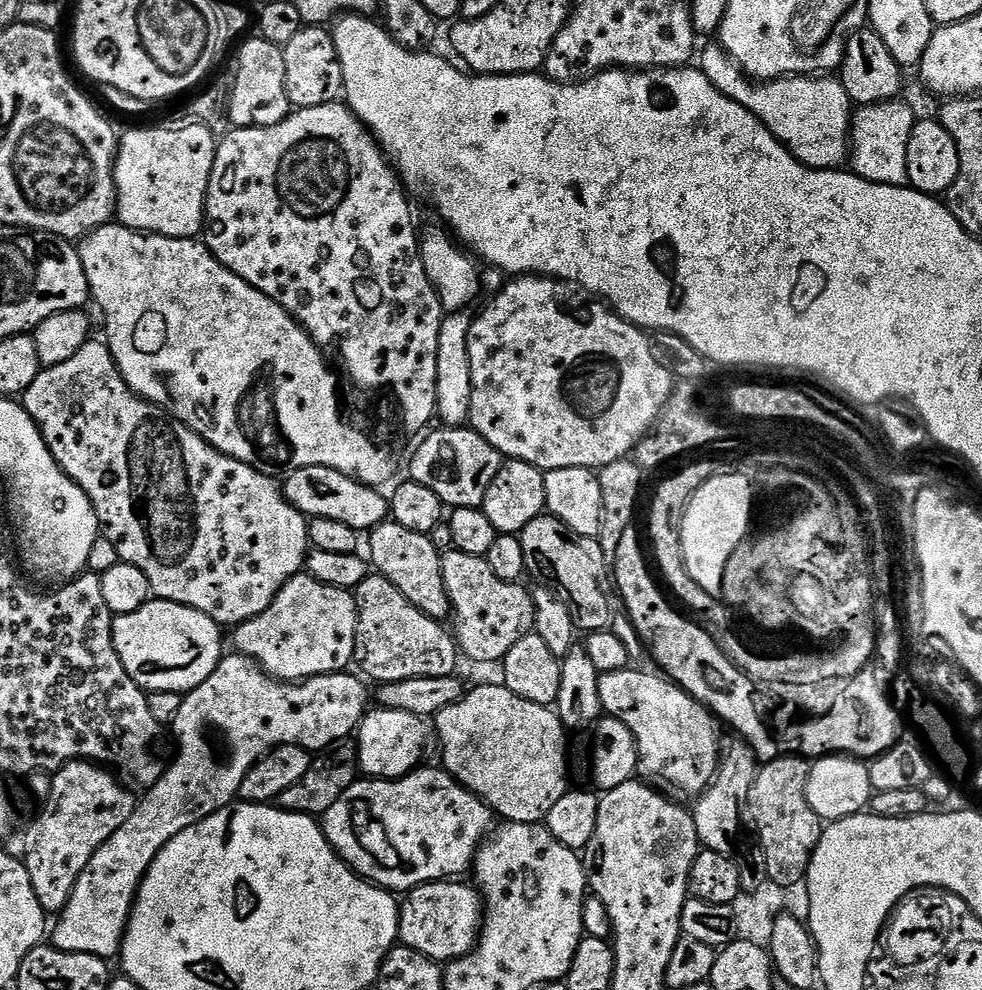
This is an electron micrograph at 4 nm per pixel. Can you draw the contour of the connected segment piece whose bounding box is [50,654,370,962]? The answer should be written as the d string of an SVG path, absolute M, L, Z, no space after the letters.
M243 654L231 655L232 656L225 655L214 670L214 674L210 674L210 678L206 678L206 682L202 682L194 691L184 696L182 710L178 710L178 718L174 725L174 731L176 731L176 757L174 757L173 760L171 757L170 763L164 769L162 778L157 780L155 784L151 785L151 787L145 791L148 793L146 793L141 800L139 797L138 803L132 809L132 813L124 819L124 825L120 827L94 855L92 855L90 862L82 870L82 874L78 878L78 882L74 886L74 890L66 902L66 906L58 913L57 920L60 921L57 922L56 929L54 929L53 932L51 929L50 932L51 947L57 948L59 952L90 954L91 956L99 956L100 959L105 962L111 961L111 956L112 959L119 957L120 947L124 941L124 931L126 930L128 919L132 913L132 903L136 901L136 891L140 889L140 883L144 881L144 875L150 870L154 858L162 850L162 846L166 846L166 842L170 842L170 838L182 834L182 830L194 826L202 818L206 818L210 814L214 814L218 809L233 803L233 801L237 799L240 787L242 786L242 778L246 778L246 774L249 770L251 770L267 752L271 752L274 748L281 748L283 744L297 744L298 747L306 748L313 754L319 754L339 744L340 741L349 739L349 737L359 729L361 720L364 719L366 713L369 711L368 688L363 684L365 681L361 679L359 675L356 675L357 677L348 676L349 673L347 671L331 672L328 676L312 676L309 680L285 682L269 676L263 668L253 663L247 656Z

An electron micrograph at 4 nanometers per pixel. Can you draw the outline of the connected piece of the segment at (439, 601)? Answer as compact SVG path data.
M385 522L371 529L368 538L366 548L368 544L371 567L385 576L411 604L418 606L418 610L433 620L443 621L444 615L449 615L450 605L440 569L442 554L433 546L431 535L406 530L406 526L398 526L395 522Z

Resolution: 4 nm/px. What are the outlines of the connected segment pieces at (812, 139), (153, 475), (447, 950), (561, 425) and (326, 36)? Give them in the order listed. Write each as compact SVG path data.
M718 42L699 49L698 67L726 98L746 106L754 118L758 118L786 146L786 150L798 162L808 168L840 170L850 160L850 133L854 105L846 94L842 82L828 74L815 76L781 76L778 80L761 82L740 68L740 63Z
M107 343L84 344L78 350L78 354L74 354L74 358L66 358L66 362L58 366L41 370L38 378L34 378L34 382L24 391L22 403L32 421L40 427L42 438L50 454L58 462L58 466L90 498L98 514L102 535L110 541L114 550L118 550L123 563L138 566L138 570L146 574L148 587L155 599L172 600L175 604L185 604L206 614L218 625L235 626L244 624L265 612L280 593L280 588L285 582L292 576L301 575L310 551L308 520L285 498L281 481L271 480L266 473L259 472L261 470L259 467L246 462L238 462L222 454L217 448L207 444L193 428L186 427L175 418L169 418L167 415L164 417L155 408L156 404L151 399L131 392L122 374L116 369L112 351L109 350Z
M447 879L437 880L430 884L420 884L407 893L406 899L400 904L400 938L399 943L406 948L413 948L426 954L431 960L447 962L466 956L476 946L480 938L480 925L484 915L482 897L471 883L449 882Z
M517 276L509 279L495 294L497 296L481 312L479 310L469 330L470 378L473 380L468 416L471 428L486 438L486 442L490 442L490 446L494 446L501 457L521 460L544 472L559 468L599 470L610 466L610 462L631 457L636 451L636 443L651 432L674 387L673 369L652 353L652 344L647 340L649 337L645 329L622 319L603 300L586 294L580 285L570 284L567 280L554 280L551 276Z
M305 26L298 30L292 41L284 47L286 62L286 98L293 109L313 108L335 104L344 90L344 75L340 52L334 46L331 31L324 26Z

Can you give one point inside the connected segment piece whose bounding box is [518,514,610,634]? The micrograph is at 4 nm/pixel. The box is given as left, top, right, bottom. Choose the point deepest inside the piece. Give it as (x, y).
(572, 565)

